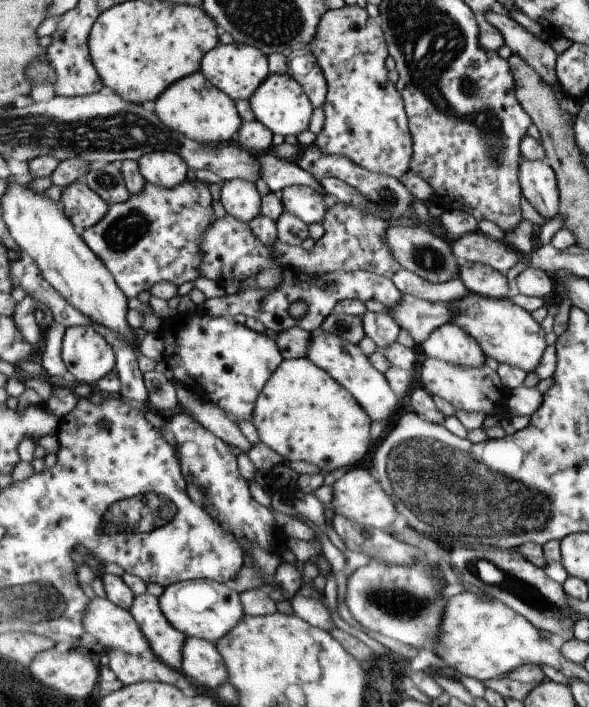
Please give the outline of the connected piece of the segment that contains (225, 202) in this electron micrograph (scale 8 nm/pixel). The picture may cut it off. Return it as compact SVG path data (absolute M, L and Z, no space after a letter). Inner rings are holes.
M236 178L224 181L220 201L225 211L241 222L251 222L261 215L263 198L254 182Z

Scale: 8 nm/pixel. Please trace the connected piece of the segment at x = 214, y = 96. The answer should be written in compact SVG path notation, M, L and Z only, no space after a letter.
M199 70L181 78L154 103L157 116L169 127L181 131L187 138L206 145L221 144L235 138L244 125L244 119L237 108L236 99L231 98L225 91L219 90Z

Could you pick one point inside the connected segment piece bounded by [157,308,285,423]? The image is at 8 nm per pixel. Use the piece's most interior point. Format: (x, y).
(230, 364)

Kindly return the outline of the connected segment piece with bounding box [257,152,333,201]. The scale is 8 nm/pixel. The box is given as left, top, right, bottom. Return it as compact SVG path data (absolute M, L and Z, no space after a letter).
M267 152L257 156L261 162L262 178L270 188L270 193L280 195L287 186L305 185L317 192L321 192L330 201L329 192L325 191L320 179L313 176L311 172L301 168L295 160L277 158L274 153Z

